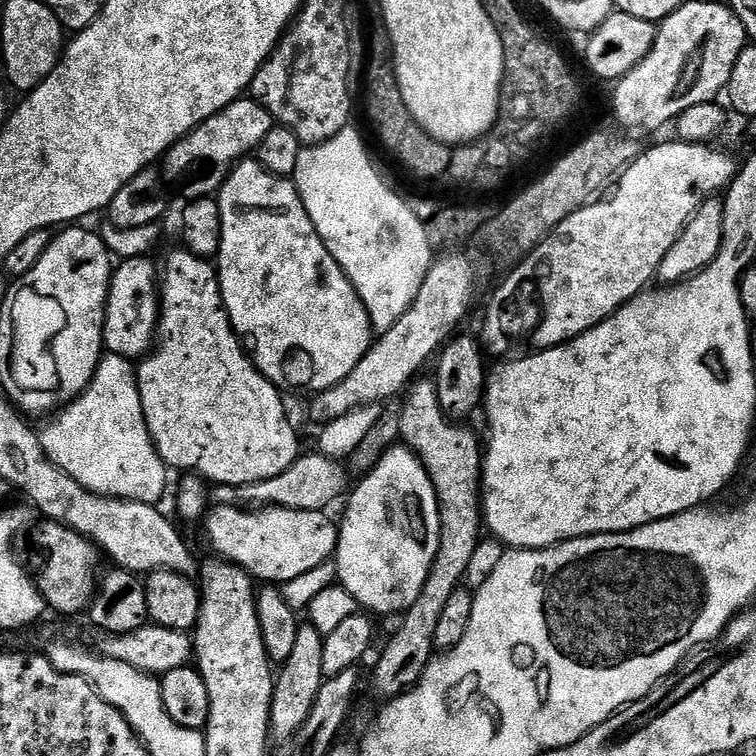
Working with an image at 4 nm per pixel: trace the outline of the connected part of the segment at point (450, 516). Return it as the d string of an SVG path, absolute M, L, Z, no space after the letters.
M416 378L407 389L400 404L400 440L416 453L416 457L424 463L424 469L430 474L430 482L436 491L440 503L440 545L434 558L434 566L430 566L430 574L426 578L426 586L422 586L422 594L403 613L400 629L387 641L386 650L378 656L376 669L372 672L372 688L383 698L400 696L414 687L422 678L429 660L434 655L438 618L442 618L442 610L457 595L456 587L461 587L466 570L470 566L470 558L480 545L482 536L482 444L463 423L451 419L444 412L439 400L439 390L435 379Z

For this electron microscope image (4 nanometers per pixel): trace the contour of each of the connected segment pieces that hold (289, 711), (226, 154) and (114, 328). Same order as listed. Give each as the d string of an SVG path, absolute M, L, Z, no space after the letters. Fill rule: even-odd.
M304 622L297 630L297 641L294 642L293 653L283 661L278 675L275 677L273 702L271 711L271 735L280 740L291 741L307 720L311 708L318 698L319 690L326 679L322 670L322 650L324 636L311 622Z
M241 98L222 109L217 116L203 120L197 128L192 129L175 149L177 158L184 160L188 168L200 163L213 164L213 168L201 180L193 182L192 188L196 191L194 193L219 193L220 185L224 183L234 165L245 159L251 153L248 152L251 148L253 151L259 146L273 126L272 116L261 104L251 98Z
M146 256L123 259L113 269L102 316L103 347L111 355L136 360L151 345L150 332L153 333L159 321L159 295L158 268L149 260Z

